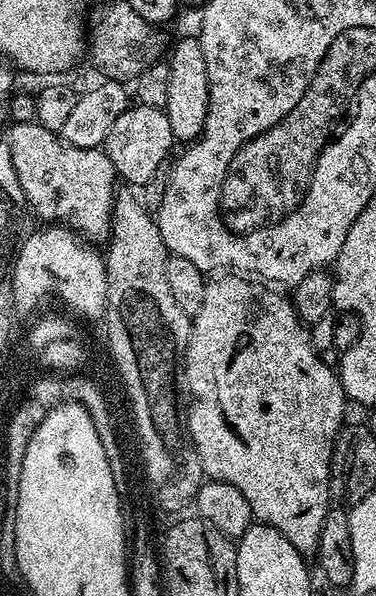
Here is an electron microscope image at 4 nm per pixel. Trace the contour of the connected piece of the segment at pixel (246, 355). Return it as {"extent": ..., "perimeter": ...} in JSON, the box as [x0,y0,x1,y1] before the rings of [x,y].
{"extent":[183,274,347,557],"perimeter":[[[221,274],[213,279],[210,279],[205,285],[203,302],[199,306],[199,310],[192,313],[191,323],[183,340],[183,384],[184,387],[185,384],[189,387],[189,392],[193,395],[193,405],[189,408],[189,416],[187,412],[188,439],[198,456],[202,473],[208,479],[222,480],[235,486],[235,490],[239,490],[239,494],[243,494],[243,498],[247,498],[254,517],[260,523],[269,524],[275,530],[279,530],[279,534],[283,534],[283,538],[287,542],[291,542],[291,546],[295,546],[295,550],[299,550],[302,556],[316,557],[321,547],[323,522],[331,507],[329,461],[333,458],[333,444],[337,440],[337,434],[347,420],[345,417],[347,401],[340,375],[334,369],[332,372],[321,361],[324,360],[322,353],[313,348],[310,329],[297,316],[292,299],[281,293],[284,291],[278,290],[268,283],[258,282],[245,274]]]}

